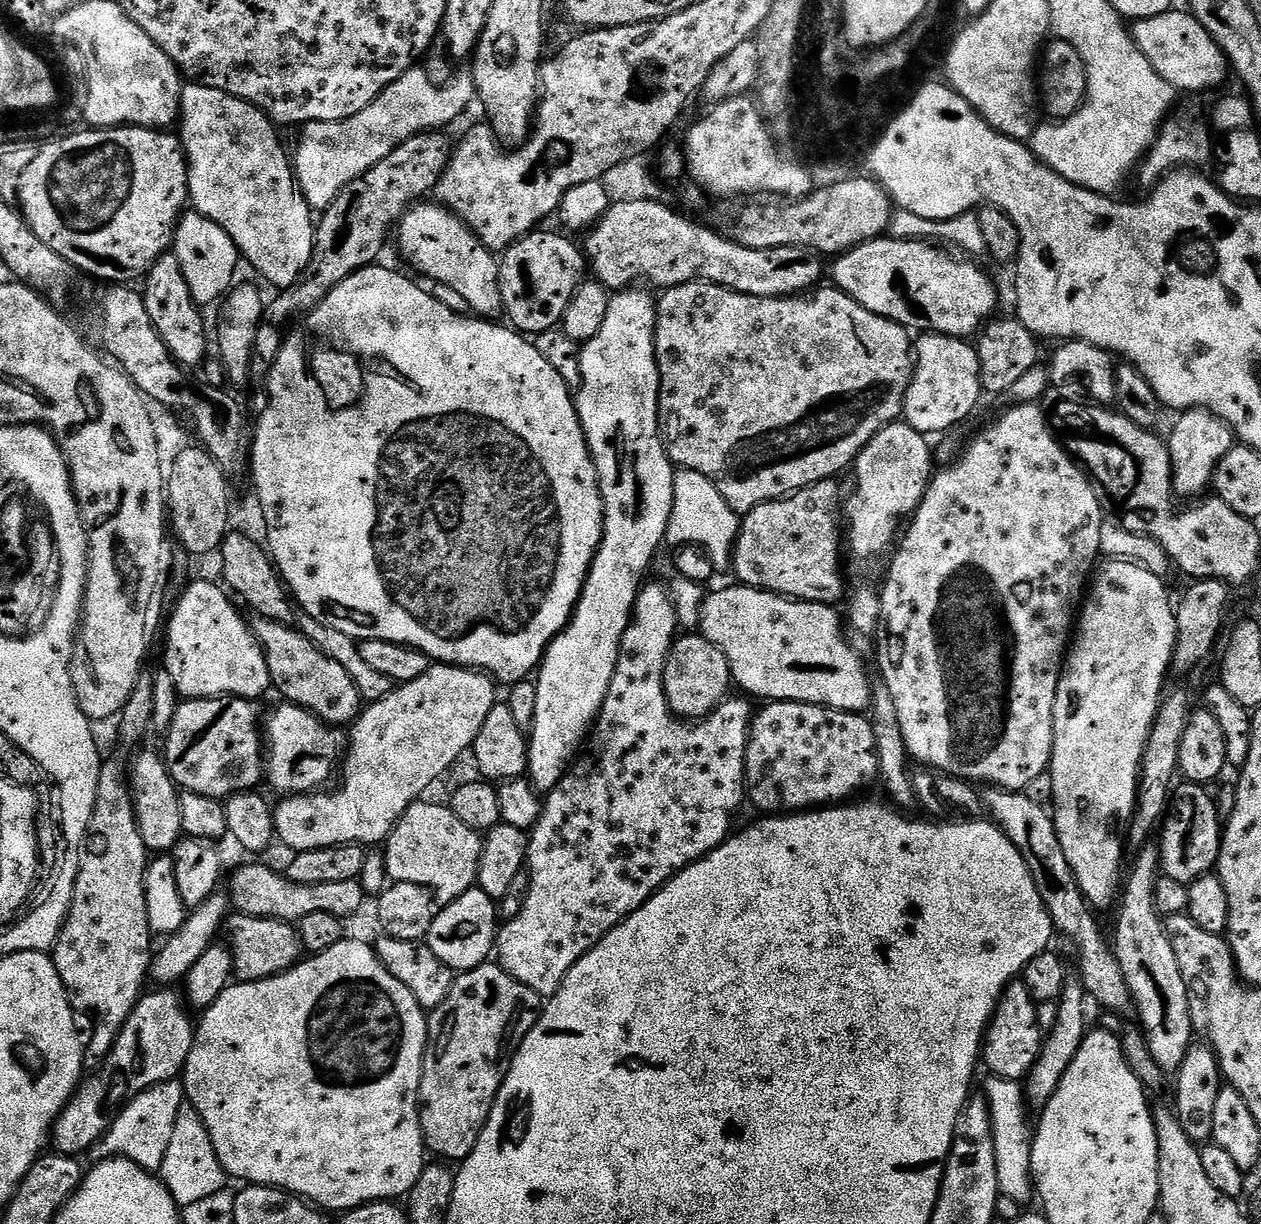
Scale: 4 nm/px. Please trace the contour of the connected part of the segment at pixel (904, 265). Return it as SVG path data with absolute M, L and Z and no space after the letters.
M877 238L869 240L866 244L859 244L857 248L851 248L849 252L841 252L839 256L835 257L833 266L830 268L830 276L834 279L835 287L840 291L845 292L850 298L854 298L862 306L866 306L866 310L870 310L874 314L878 314L887 320L893 320L896 324L903 324L909 330L921 328L919 331L924 334L936 333L941 336L958 336L961 338L972 338L979 333L980 329L993 319L996 308L996 288L992 285L992 280L979 268L976 264L971 264L968 260L959 260L956 256L951 256L948 252L943 252L943 247L937 246L932 242L925 242L919 238L915 240L897 240L895 238Z

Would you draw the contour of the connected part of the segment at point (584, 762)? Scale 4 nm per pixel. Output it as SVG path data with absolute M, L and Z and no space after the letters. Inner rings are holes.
M651 582L645 583L641 587L640 593L636 595L636 604L632 608L632 620L628 623L628 629L626 634L622 634L622 642L620 643L620 649L618 650L618 666L614 670L614 678L610 678L610 690L606 690L606 702L602 706L599 716L596 717L591 729L590 739L587 741L586 747L579 753L578 759L569 767L565 776L558 782L558 786L554 786L552 792L547 793L546 799L543 801L540 817L538 822L532 829L530 829L530 839L528 841L528 858L526 861L526 871L530 877L528 882L528 893L524 899L524 905L522 910L518 910L518 914L510 921L507 921L499 929L496 937L496 943L494 945L494 956L498 961L500 967L506 970L506 974L510 974L518 982L522 982L522 986L530 986L530 990L534 990L542 998L550 998L557 990L562 986L562 982L566 978L568 971L575 966L579 960L581 960L589 950L596 945L603 936L610 930L614 930L614 926L618 926L624 921L630 913L634 910L638 910L648 899L654 895L663 884L672 879L676 873L680 872L688 865L693 864L696 860L701 860L703 856L708 855L709 852L714 851L715 848L719 848L730 835L730 829L728 827L732 824L732 815L739 810L743 804L746 804L746 785L744 783L744 767L746 766L746 746L748 745L748 726L754 715L754 707L752 708L753 701L748 698L740 698L744 700L732 700L733 698L725 698L722 703L719 704L711 716L705 716L703 720L692 723L685 722L681 717L677 716L673 712L672 707L668 705L668 699L666 698L666 690L664 689L664 667L668 661L668 652L672 648L674 641L678 636L678 625L676 622L676 607L672 604L672 594L667 587L664 588L660 584L651 584Z

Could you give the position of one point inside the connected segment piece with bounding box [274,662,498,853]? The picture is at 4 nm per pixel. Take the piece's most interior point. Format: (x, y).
(400, 745)

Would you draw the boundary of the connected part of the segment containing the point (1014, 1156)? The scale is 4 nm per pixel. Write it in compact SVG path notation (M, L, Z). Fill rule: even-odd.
M989 1075L984 1084L984 1097L991 1110L992 1132L995 1136L995 1165L1001 1195L1010 1197L1021 1206L1034 1198L1032 1171L1032 1128L1026 1118L1028 1103L1026 1092L1019 1081L1000 1079Z

